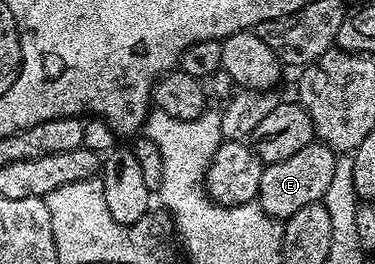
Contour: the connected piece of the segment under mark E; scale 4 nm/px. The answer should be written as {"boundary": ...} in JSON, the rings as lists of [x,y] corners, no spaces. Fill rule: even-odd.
{"boundary":[[[313,141],[305,145],[305,149],[293,153],[293,157],[285,157],[285,161],[266,164],[261,173],[261,189],[257,200],[259,208],[269,217],[285,221],[293,217],[297,209],[320,202],[327,195],[336,156],[336,152],[324,143]]]}

